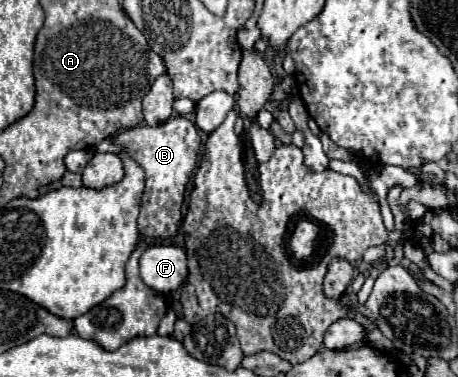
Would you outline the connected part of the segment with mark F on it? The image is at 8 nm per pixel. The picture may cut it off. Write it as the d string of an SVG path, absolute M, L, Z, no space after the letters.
M173 245L147 247L139 259L139 265L143 283L159 293L175 291L187 279L185 251Z

